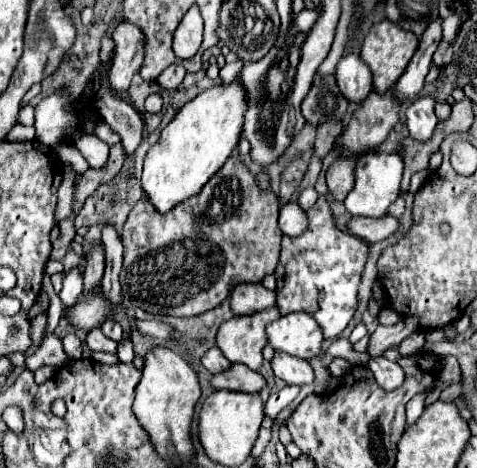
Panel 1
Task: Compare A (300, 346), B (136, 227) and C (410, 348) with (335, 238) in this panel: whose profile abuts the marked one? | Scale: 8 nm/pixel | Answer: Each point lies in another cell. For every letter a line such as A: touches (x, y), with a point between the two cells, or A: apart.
A: touches (309, 316)
B: touches (279, 254)
C: apart

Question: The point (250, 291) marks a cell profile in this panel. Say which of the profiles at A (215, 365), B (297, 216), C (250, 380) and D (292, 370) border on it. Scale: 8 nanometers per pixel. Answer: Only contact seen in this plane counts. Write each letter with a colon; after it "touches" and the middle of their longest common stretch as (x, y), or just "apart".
A: apart
B: apart
C: apart
D: apart

